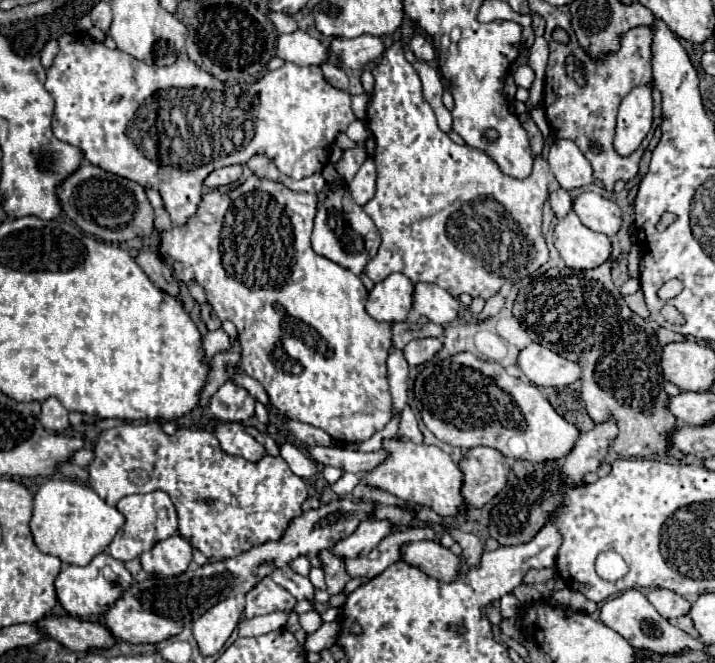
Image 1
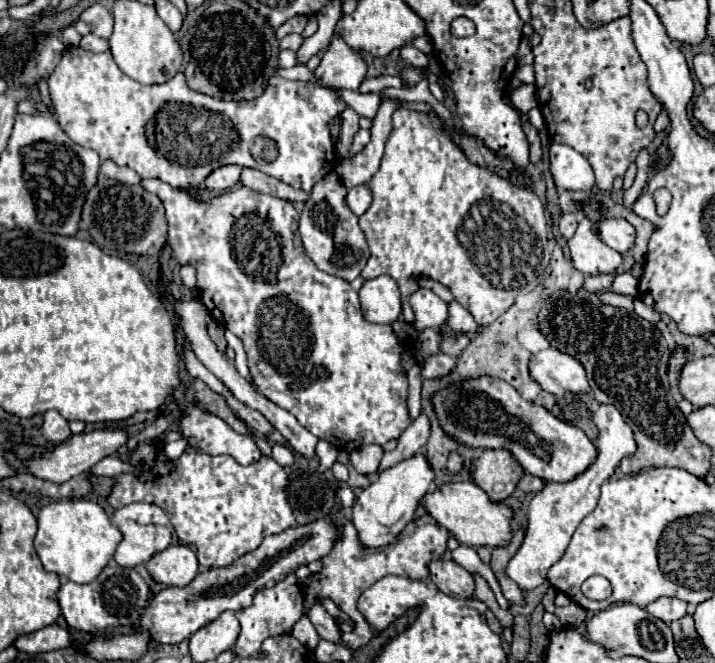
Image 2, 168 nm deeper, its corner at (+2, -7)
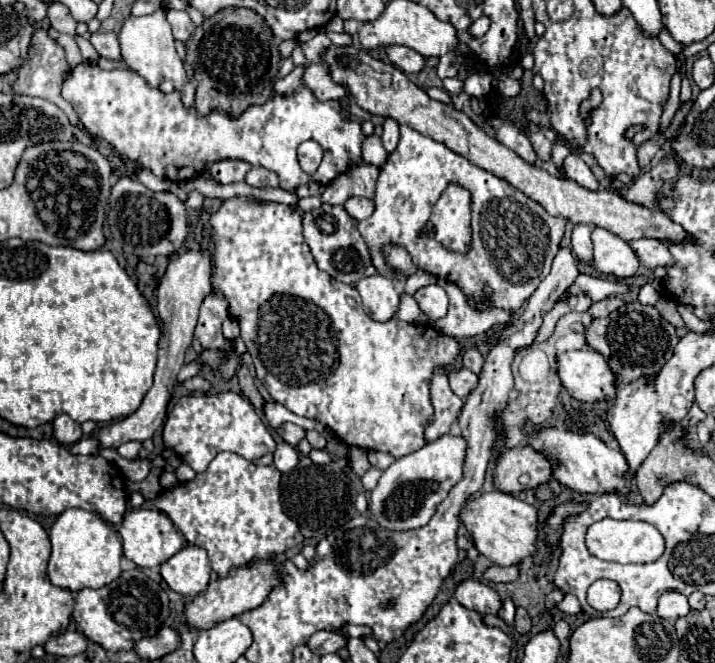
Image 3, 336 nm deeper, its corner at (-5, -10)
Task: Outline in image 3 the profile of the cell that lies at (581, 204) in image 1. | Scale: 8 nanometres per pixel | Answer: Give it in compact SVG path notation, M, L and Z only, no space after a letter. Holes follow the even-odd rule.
M643 238L643 240L631 240L629 246L633 248L633 252L639 256L641 264L645 264L647 268L657 268L657 266L667 266L673 264L673 258L669 254L669 250L659 242L659 240L651 240L651 238Z

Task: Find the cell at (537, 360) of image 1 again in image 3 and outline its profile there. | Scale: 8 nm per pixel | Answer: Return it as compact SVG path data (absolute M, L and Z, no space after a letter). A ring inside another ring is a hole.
M581 350L581 352L565 352L557 356L557 374L561 378L563 388L581 402L599 402L599 400L613 400L617 388L613 386L613 374L605 362L605 358L595 350Z

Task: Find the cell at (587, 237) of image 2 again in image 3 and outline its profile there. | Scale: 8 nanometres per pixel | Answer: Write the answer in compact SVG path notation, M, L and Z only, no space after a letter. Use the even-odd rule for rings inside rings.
M595 228L591 232L591 240L595 270L615 278L629 278L637 272L639 260L625 240L621 240L613 232L607 232L605 228Z

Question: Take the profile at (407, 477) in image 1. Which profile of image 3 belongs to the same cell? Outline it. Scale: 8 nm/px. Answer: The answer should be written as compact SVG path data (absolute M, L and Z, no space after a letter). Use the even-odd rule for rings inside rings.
M493 490L469 498L459 514L459 522L465 526L479 554L491 558L499 566L519 564L525 556L531 556L535 550L537 510L511 494Z

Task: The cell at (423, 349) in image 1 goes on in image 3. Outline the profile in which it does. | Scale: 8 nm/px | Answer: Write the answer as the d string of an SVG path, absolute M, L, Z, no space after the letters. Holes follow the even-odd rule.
M453 366L453 368L449 368L447 376L449 376L451 390L459 398L465 398L475 388L475 384L477 384L477 374L473 374L471 370L467 370L465 366Z

